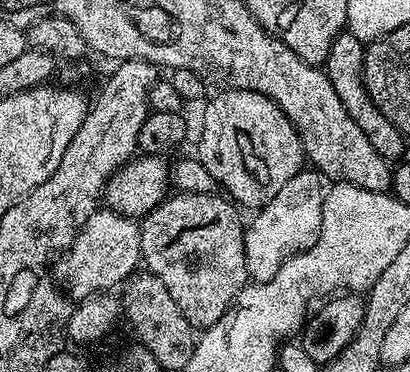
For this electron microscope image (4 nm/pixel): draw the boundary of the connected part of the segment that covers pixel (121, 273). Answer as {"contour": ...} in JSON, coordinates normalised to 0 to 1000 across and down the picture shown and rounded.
{"contour":[[[232,567],[173,664],[151,680],[154,702],[151,688],[141,702],[139,742],[161,793],[176,809],[200,812],[224,796],[268,788],[268,774],[288,777],[341,718],[349,685],[341,610],[337,589],[298,581],[293,570]]]}

